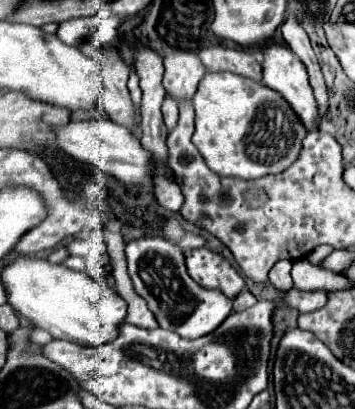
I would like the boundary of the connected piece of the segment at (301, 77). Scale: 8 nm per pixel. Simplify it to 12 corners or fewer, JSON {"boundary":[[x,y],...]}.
{"boundary":[[263,46],[263,84],[289,102],[307,132],[323,116],[303,62],[287,46]]}

